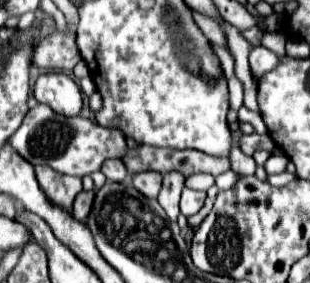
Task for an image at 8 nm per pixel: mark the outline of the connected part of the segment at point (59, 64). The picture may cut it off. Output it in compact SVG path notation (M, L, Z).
M70 31L52 33L40 41L32 51L32 61L38 67L50 69L72 69L80 61L80 53Z

